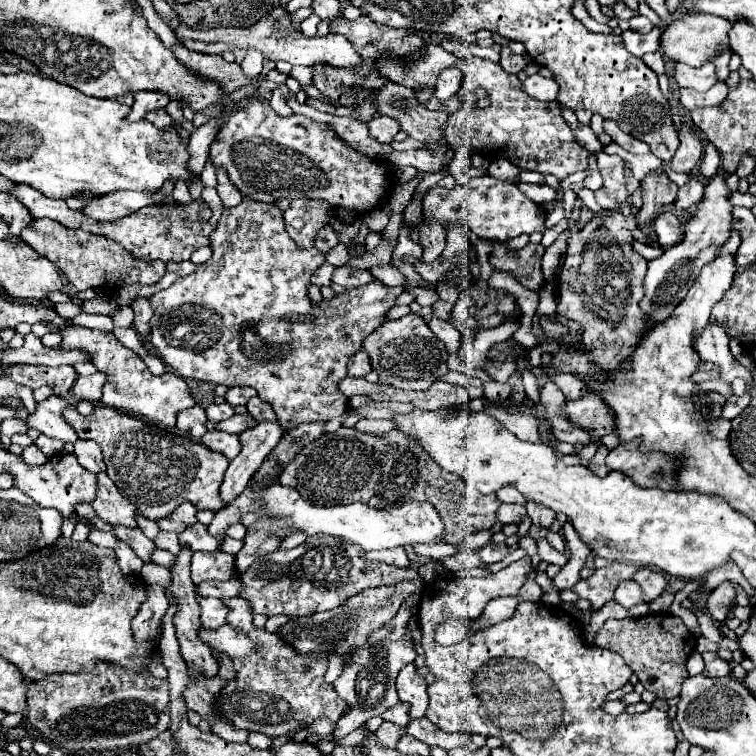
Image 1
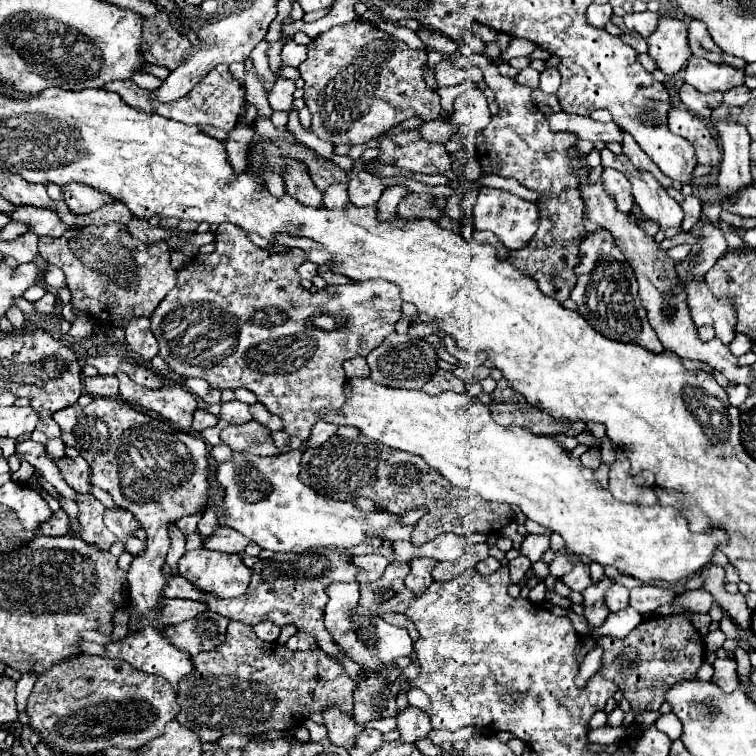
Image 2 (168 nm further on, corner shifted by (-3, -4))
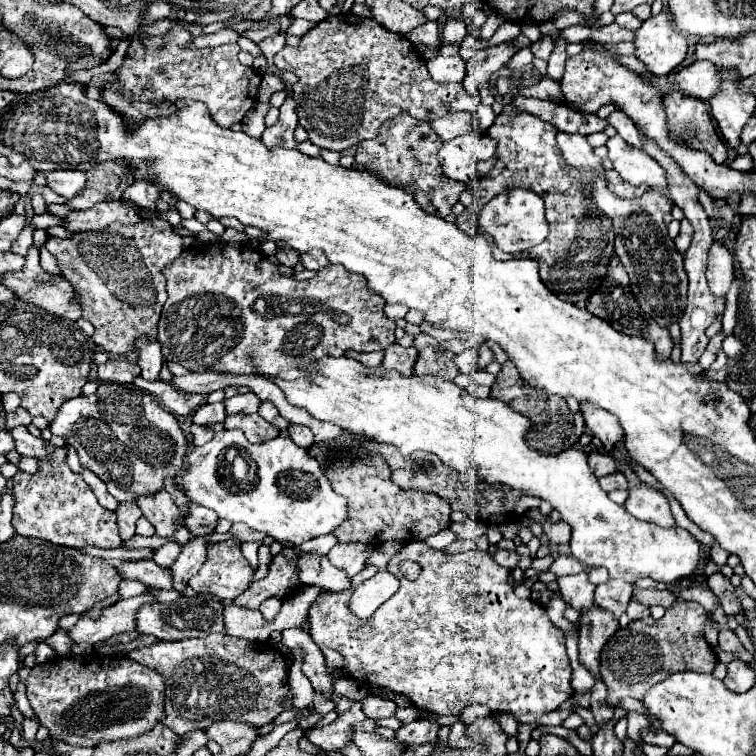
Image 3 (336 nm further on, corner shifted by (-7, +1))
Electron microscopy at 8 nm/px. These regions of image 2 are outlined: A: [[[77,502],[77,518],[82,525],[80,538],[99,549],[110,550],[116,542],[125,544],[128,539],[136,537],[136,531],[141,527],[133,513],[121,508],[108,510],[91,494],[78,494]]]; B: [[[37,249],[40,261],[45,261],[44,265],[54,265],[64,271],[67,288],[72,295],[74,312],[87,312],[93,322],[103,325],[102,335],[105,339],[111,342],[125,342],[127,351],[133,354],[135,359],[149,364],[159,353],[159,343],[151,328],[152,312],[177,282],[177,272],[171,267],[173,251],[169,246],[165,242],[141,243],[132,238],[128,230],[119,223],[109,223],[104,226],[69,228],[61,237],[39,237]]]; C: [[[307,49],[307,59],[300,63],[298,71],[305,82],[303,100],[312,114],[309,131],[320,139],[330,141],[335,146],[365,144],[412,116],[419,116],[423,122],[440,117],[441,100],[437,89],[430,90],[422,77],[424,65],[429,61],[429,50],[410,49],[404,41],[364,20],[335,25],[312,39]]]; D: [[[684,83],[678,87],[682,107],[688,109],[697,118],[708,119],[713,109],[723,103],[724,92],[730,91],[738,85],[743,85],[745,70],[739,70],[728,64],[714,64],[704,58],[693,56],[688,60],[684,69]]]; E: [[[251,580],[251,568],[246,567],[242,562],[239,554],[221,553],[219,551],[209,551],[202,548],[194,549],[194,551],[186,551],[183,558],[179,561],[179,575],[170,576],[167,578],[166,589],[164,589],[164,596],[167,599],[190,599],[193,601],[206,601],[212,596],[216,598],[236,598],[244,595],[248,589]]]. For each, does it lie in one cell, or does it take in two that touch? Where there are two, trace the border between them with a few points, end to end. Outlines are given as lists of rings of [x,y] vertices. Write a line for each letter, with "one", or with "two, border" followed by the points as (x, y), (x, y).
A: two, border (106, 508), (103, 512), (103, 523), (119, 541)
B: two, border (149, 318), (147, 316), (134, 317), (124, 327), (125, 341)
C: one
D: two, border (684, 83), (693, 86), (701, 93), (717, 90), (722, 94)
E: two, border (179, 574), (196, 586), (212, 595)

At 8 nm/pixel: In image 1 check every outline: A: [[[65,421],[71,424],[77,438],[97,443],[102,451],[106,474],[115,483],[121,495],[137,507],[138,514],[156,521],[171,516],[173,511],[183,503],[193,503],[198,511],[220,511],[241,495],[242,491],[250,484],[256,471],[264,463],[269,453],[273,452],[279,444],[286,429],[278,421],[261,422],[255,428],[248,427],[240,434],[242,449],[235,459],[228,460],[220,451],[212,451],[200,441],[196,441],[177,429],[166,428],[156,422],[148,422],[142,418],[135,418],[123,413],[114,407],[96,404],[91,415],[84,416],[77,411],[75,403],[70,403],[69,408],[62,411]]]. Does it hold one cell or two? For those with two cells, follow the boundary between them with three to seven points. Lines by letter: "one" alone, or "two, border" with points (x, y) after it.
A: two, border (230, 460), (219, 487), (219, 497), (224, 505)

